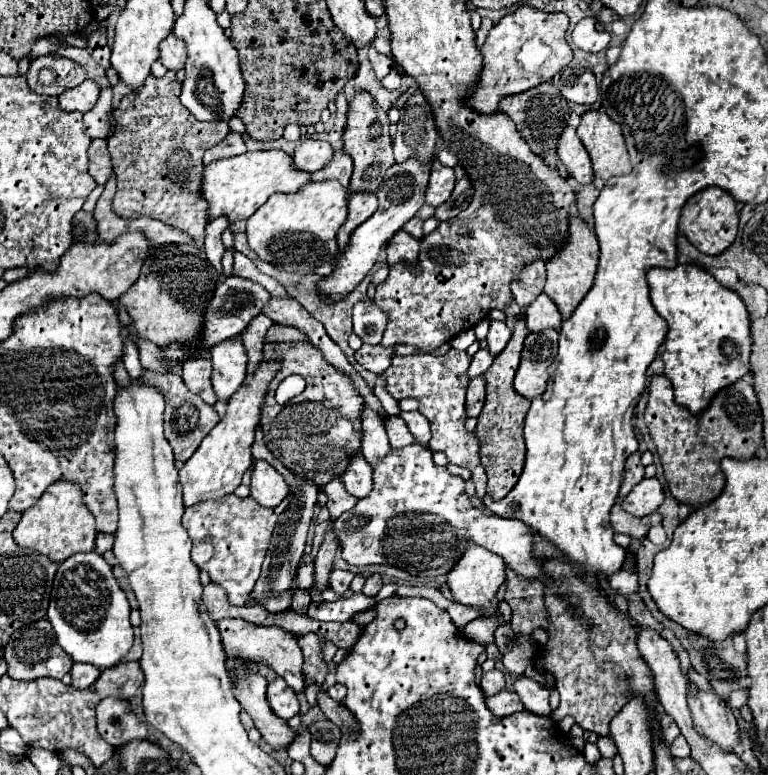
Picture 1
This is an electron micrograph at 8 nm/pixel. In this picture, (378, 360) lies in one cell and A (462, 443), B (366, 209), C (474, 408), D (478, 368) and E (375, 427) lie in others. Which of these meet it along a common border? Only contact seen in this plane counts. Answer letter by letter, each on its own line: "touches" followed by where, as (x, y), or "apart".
A: touches (387, 368)
B: apart
C: apart
D: apart
E: apart

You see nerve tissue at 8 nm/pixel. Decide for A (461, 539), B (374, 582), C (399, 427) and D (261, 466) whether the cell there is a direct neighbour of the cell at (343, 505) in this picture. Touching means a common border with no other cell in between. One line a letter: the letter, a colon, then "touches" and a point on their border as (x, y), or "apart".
A: touches (346, 510)
B: apart
C: apart
D: apart

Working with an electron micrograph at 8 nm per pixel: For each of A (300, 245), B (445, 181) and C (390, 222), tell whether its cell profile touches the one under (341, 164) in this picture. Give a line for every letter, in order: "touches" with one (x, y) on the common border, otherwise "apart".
A: touches (330, 179)
B: apart
C: apart

